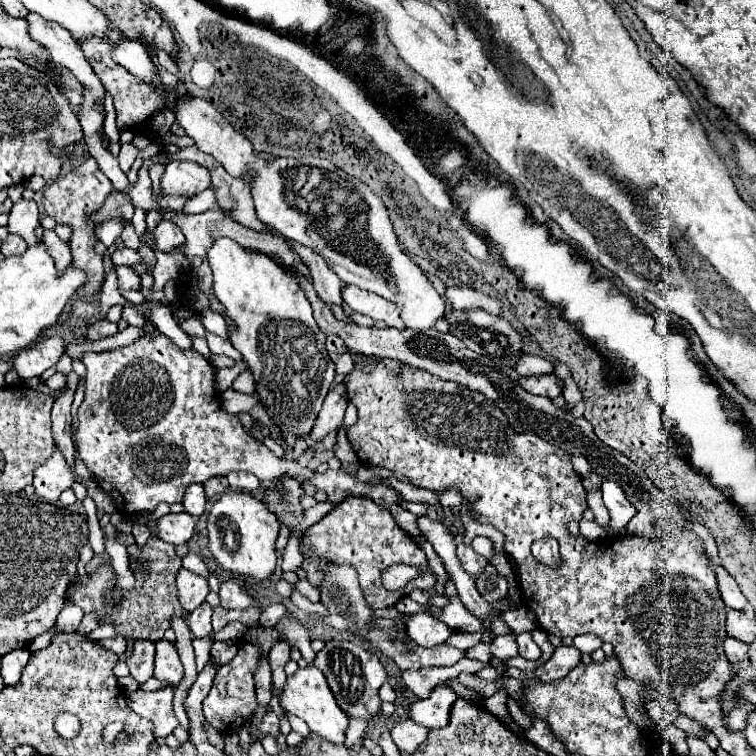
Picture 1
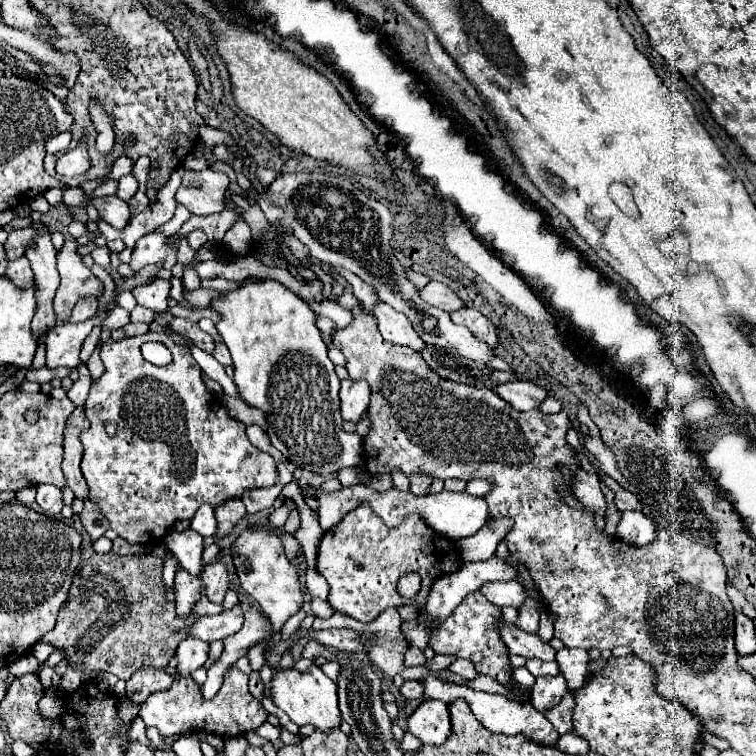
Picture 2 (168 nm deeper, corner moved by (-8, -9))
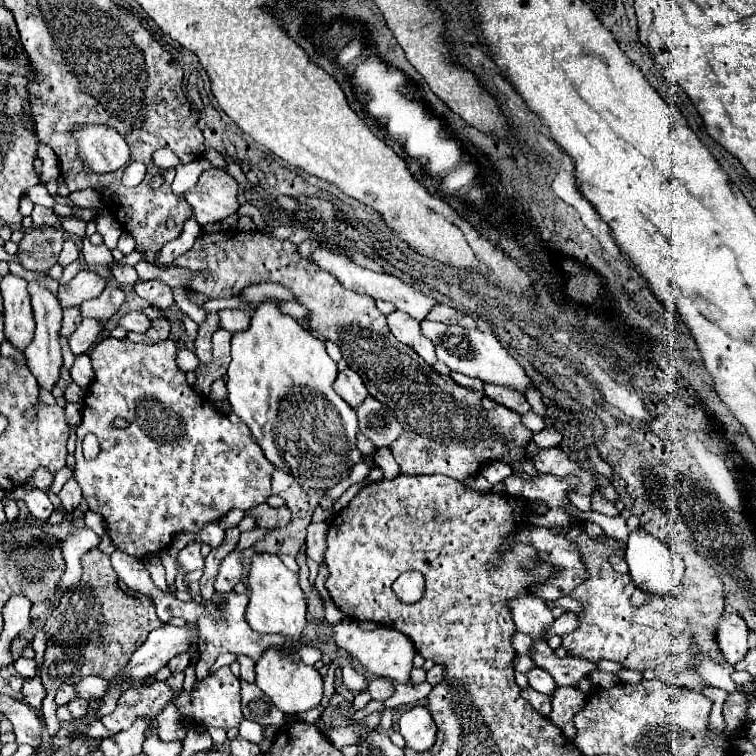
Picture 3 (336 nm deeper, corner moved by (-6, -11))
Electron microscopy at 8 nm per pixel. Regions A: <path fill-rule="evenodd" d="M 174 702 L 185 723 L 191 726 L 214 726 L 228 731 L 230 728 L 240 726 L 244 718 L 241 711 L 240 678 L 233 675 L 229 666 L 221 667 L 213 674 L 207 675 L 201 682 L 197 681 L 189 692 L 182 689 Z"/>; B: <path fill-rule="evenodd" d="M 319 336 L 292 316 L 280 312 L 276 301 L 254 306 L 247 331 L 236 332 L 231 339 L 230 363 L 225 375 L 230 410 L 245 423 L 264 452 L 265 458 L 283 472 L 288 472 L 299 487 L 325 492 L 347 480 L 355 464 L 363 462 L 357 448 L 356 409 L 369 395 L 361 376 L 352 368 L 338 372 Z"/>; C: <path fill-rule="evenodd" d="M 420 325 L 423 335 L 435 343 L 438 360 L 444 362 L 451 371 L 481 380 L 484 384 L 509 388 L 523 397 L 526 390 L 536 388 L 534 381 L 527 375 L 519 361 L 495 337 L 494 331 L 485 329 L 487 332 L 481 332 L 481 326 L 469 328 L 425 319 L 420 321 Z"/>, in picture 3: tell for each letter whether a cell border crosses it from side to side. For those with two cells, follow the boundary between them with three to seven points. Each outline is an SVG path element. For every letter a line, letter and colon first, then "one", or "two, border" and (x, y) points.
A: one
B: two, border (338, 372), (332, 383), (333, 389), (355, 409)
C: one

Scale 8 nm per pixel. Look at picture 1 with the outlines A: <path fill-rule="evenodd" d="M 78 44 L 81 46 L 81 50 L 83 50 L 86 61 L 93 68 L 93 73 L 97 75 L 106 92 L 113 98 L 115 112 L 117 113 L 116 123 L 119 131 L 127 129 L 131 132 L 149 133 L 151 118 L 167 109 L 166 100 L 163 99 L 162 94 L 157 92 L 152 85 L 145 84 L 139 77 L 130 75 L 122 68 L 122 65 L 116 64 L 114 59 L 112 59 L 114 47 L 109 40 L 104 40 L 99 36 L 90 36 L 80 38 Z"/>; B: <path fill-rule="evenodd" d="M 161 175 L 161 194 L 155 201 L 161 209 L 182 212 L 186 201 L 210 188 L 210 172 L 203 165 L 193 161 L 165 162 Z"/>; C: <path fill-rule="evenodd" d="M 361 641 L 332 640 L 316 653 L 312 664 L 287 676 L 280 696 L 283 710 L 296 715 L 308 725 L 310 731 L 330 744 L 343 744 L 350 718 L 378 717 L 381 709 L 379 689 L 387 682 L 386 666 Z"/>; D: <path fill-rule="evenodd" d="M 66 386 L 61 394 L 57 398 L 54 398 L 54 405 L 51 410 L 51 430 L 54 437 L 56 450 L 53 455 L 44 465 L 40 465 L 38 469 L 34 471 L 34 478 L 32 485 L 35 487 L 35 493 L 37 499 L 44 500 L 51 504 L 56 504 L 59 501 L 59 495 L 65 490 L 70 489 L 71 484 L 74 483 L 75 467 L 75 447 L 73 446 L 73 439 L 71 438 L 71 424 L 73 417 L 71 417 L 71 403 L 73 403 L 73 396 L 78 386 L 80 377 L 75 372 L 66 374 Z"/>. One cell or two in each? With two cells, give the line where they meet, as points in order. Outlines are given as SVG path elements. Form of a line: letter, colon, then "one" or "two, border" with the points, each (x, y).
A: one
B: two, border (160, 195), (183, 194), (189, 197)
C: two, border (312, 665), (322, 673), (336, 703), (350, 717)
D: two, border (56, 448), (60, 450), (61, 456), (72, 469)

